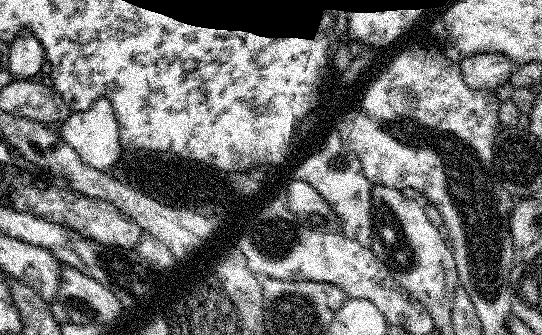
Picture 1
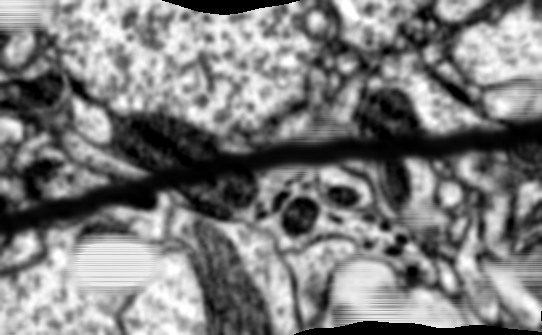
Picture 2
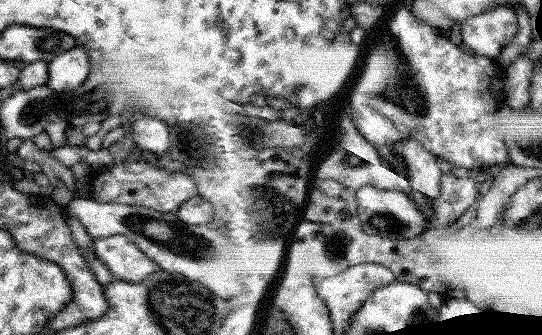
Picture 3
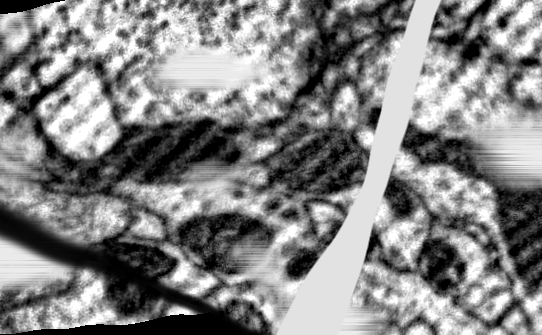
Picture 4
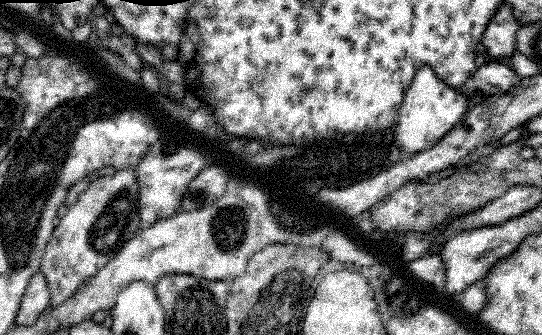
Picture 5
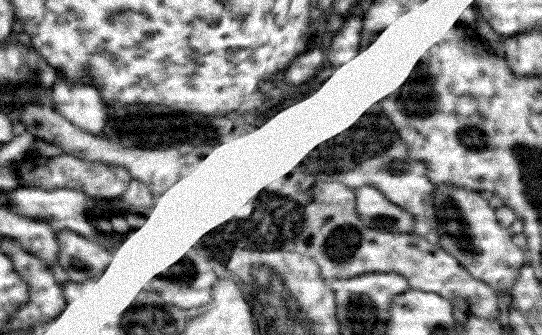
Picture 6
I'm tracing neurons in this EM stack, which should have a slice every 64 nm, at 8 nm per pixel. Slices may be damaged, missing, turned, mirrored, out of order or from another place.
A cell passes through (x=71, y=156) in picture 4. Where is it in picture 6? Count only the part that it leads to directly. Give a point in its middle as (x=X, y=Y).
(x=81, y=102)

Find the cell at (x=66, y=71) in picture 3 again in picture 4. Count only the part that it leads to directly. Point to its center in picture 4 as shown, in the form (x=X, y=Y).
(x=14, y=26)

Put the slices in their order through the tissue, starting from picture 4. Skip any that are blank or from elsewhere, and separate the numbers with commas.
4, 5, 1, 6, 2, 3

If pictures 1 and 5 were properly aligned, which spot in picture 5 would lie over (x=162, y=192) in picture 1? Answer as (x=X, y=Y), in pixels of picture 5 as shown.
(x=350, y=173)

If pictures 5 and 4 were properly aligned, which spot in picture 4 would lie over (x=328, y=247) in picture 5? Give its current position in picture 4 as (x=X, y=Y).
(x=206, y=281)

